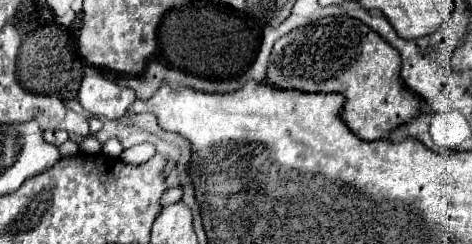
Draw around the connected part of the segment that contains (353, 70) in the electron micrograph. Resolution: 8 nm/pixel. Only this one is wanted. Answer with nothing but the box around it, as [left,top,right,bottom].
[266,16,420,140]

